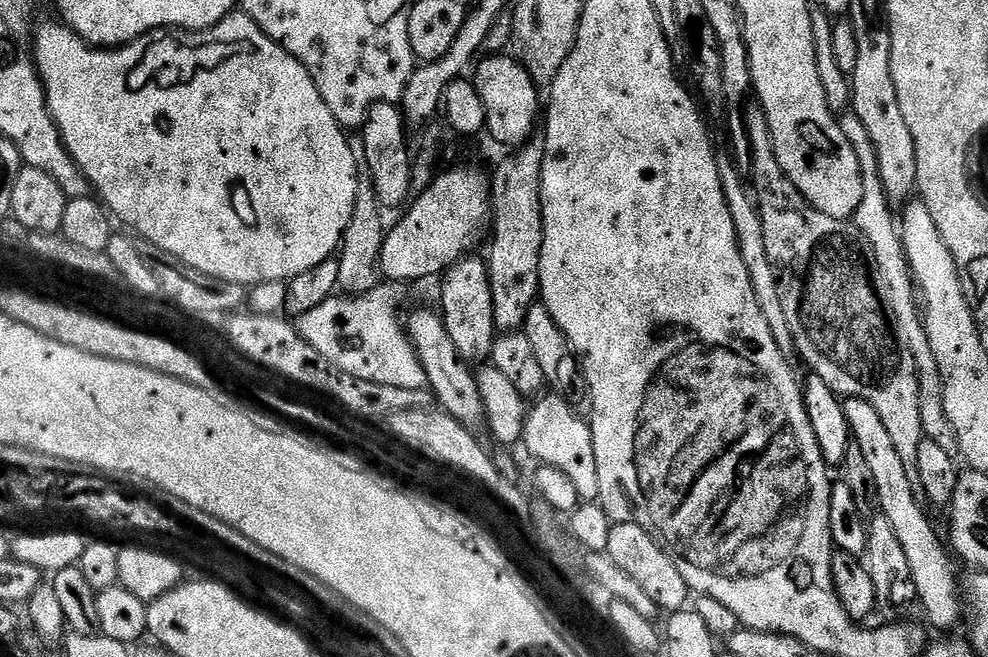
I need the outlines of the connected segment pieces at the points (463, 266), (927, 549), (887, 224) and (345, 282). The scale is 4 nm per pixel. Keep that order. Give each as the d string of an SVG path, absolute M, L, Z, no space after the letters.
M469 254L443 273L440 282L441 292L438 308L444 317L446 334L450 334L458 354L465 362L487 361L491 357L492 347L498 335L498 329L494 322L494 302L490 294L487 263L481 257L479 260L476 254Z
M857 396L847 397L843 405L852 439L862 449L870 471L874 473L874 482L878 486L876 504L879 511L886 518L890 518L890 526L894 526L895 532L898 533L898 538L902 541L902 550L906 550L919 607L924 607L929 620L927 623L933 629L948 628L951 624L958 623L960 615L964 612L964 604L960 601L960 580L956 577L957 561L946 547L942 536L940 541L939 534L932 529L932 524L924 513L925 505L916 501L919 500L918 493L910 486L910 478L906 478L906 466L893 440L890 439L890 430L886 430L878 410L874 410L870 402L860 400Z
M845 111L839 117L839 122L842 126L842 134L846 134L850 146L854 146L854 154L858 154L858 166L862 174L862 202L858 202L854 223L870 249L870 256L874 261L874 283L878 296L882 298L882 306L887 306L889 310L893 311L894 330L898 330L898 338L902 338L906 342L906 347L909 348L910 354L914 358L914 366L918 374L918 410L922 414L922 430L925 437L938 442L938 446L942 446L942 450L955 453L958 449L958 438L954 434L954 426L950 426L950 418L946 418L946 406L942 398L942 374L938 370L938 362L934 362L934 350L930 350L930 338L926 338L922 308L918 303L918 289L912 279L912 268L904 253L902 228L898 223L897 213L896 216L892 213L895 212L893 205L889 204L886 198L886 190L882 186L882 178L878 174L878 153L874 150L874 142L870 142L870 134L866 130L866 126L862 126L862 122L858 120L854 111Z
M358 134L349 135L350 151L353 152L355 170L358 172L358 189L355 194L354 214L343 232L338 250L338 290L345 295L360 295L372 292L381 281L380 256L382 242L386 235L386 223L382 220L382 206L374 190L373 174L367 162L366 146Z

